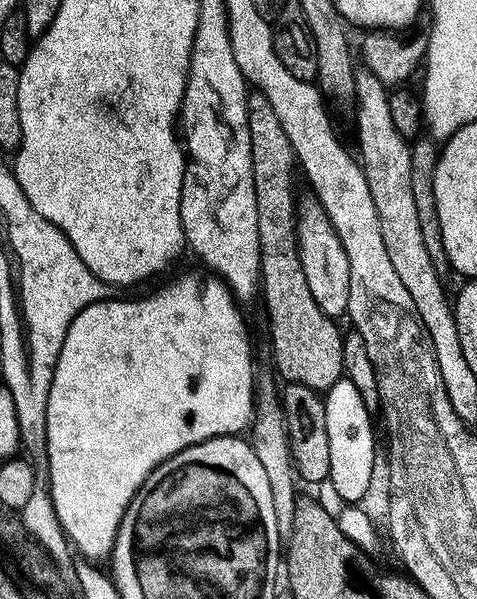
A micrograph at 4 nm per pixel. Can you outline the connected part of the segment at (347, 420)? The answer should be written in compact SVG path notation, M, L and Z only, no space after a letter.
M346 378L334 382L324 396L326 410L326 434L330 437L330 474L334 487L345 502L359 502L369 485L373 471L374 456L378 451L376 432L372 429L373 413L366 410L362 394L354 387L354 382Z

